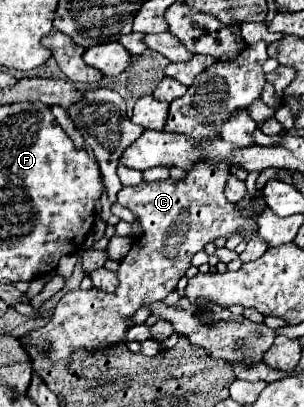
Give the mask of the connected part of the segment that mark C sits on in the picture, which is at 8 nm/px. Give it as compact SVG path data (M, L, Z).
M199 162L187 172L183 180L169 178L163 182L141 182L135 186L125 186L117 194L119 204L139 216L139 224L145 232L121 260L119 288L111 294L95 288L67 292L59 300L51 320L43 328L23 334L19 338L21 344L47 352L53 364L59 360L69 364L71 354L77 350L99 352L125 342L125 332L135 326L131 320L133 314L145 304L165 300L167 294L173 292L177 282L185 276L191 258L199 250L217 238L229 238L233 234L255 234L259 212L263 212L267 206L263 194L257 192L257 204L249 204L245 210L239 210L223 194L229 172L229 166L223 162Z

